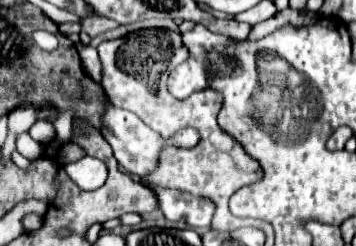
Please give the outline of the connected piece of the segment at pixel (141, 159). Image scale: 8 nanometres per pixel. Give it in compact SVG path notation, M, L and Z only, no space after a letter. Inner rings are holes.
M108 104L108 108L104 110L104 114L100 116L102 120L102 136L106 138L106 142L112 146L114 158L118 160L118 164L136 176L144 176L144 174L152 174L152 170L156 170L158 166L158 156L160 150L164 146L168 146L168 140L160 138L154 134L152 128L148 128L136 114L128 112L128 110L118 110L112 104Z

